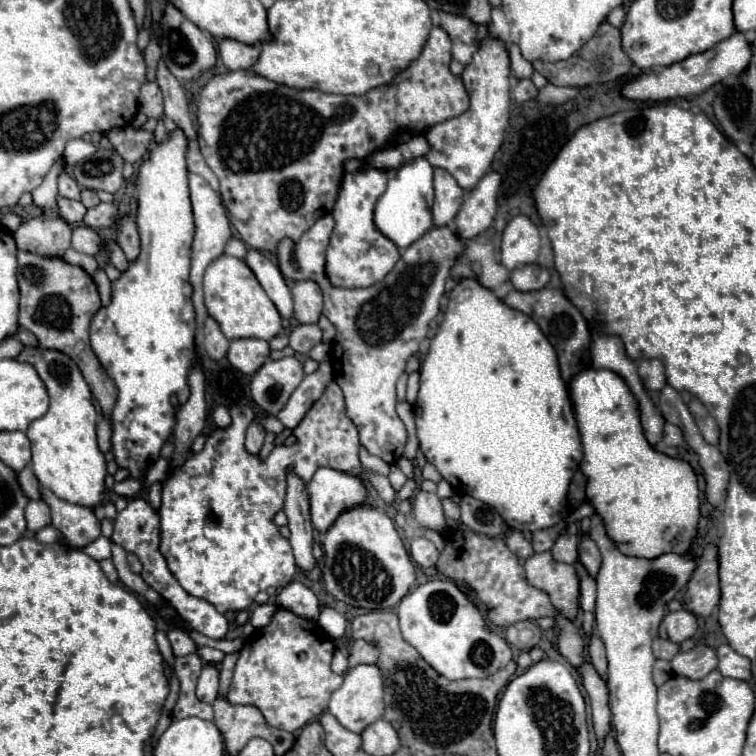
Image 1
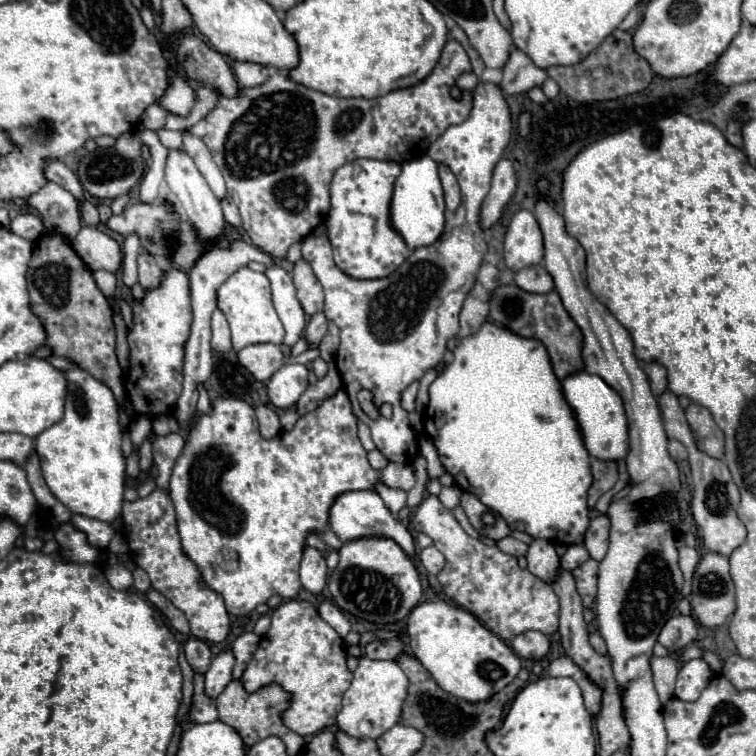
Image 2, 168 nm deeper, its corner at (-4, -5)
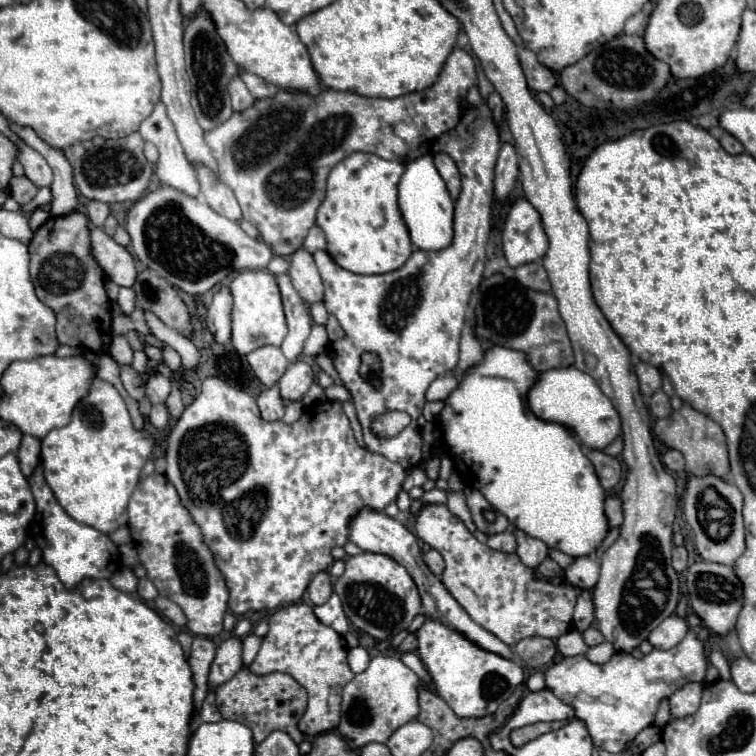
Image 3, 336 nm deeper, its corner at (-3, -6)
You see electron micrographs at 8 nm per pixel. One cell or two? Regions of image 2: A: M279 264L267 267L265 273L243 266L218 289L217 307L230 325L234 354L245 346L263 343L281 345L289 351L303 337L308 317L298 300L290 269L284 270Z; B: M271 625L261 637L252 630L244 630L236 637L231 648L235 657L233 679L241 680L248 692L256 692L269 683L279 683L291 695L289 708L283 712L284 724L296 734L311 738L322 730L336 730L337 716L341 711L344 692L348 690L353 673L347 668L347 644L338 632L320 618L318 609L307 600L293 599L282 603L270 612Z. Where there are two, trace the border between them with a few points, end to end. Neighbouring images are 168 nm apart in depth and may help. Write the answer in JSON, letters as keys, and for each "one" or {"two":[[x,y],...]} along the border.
{"A":{"two":[[265,273],[270,282],[272,305],[284,328],[283,345]]},"B":{"two":[[260,637],[256,651],[247,663],[241,679]]}}

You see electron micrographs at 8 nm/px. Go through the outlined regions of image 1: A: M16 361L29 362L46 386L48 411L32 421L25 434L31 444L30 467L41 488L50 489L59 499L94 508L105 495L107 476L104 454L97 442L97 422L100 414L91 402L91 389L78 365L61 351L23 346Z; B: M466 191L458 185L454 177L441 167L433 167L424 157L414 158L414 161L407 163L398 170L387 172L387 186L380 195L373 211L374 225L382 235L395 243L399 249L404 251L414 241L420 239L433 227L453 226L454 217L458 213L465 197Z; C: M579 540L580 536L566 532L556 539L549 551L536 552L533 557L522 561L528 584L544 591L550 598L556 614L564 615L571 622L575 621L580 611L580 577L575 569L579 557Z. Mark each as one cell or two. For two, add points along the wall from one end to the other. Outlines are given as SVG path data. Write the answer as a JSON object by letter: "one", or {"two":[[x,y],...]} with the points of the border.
{"A":"one","B":{"two":[[434,167],[432,169],[433,194],[430,204],[433,225]]},"C":{"two":[[550,550],[549,553],[556,560],[574,564]]}}

